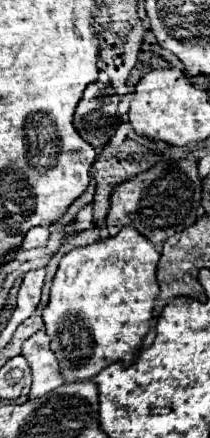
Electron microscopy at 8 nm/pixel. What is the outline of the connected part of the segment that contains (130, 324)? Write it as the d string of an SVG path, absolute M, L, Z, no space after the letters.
M125 226L117 236L97 240L85 248L73 248L61 258L51 284L49 304L43 310L43 322L65 382L89 380L113 362L133 362L141 340L151 328L153 302L159 294L159 284L155 280L159 258L159 248L151 240L145 240L133 226Z

